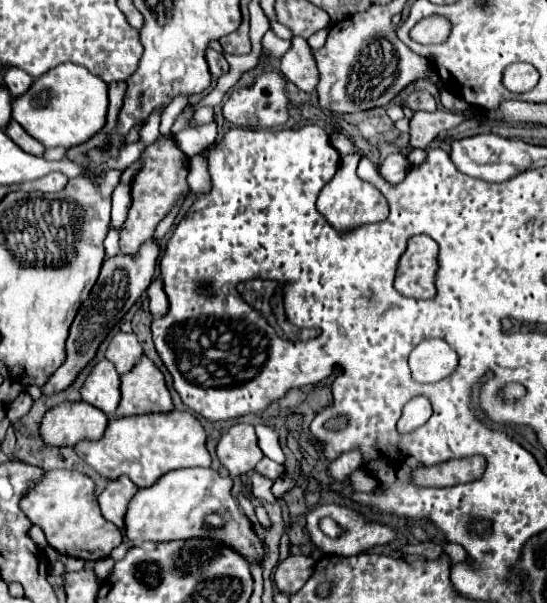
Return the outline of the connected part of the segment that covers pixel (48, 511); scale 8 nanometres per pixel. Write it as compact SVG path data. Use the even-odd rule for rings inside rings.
M54 469L46 471L40 481L26 491L26 497L20 501L20 509L34 523L40 525L46 533L48 545L62 555L78 557L84 561L106 559L114 547L124 539L122 531L106 521L94 501L94 481L80 471Z

